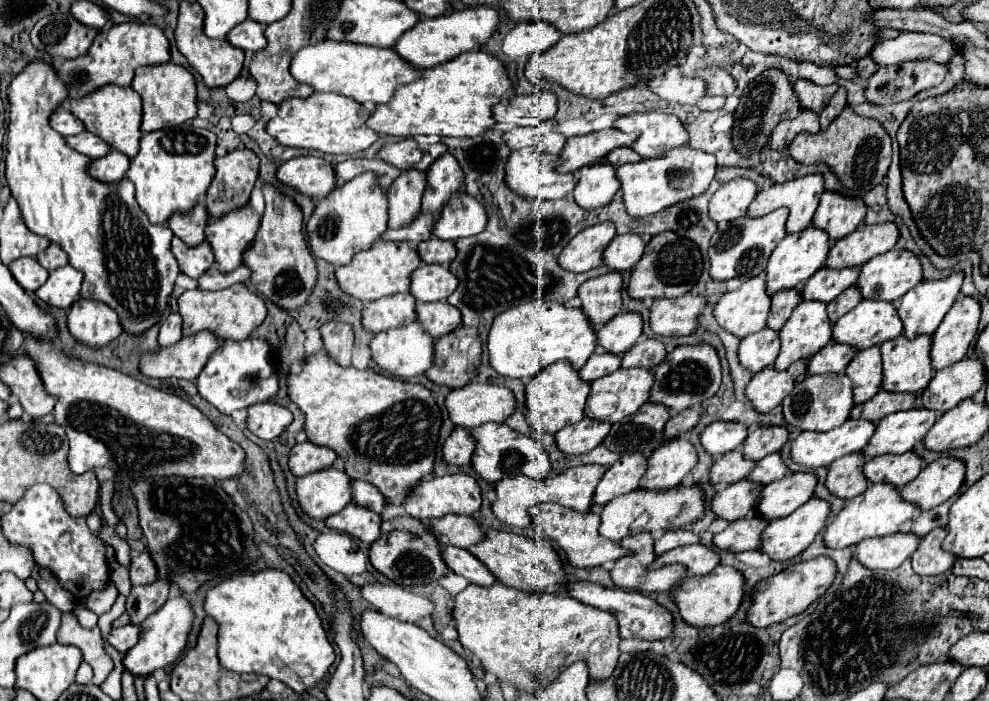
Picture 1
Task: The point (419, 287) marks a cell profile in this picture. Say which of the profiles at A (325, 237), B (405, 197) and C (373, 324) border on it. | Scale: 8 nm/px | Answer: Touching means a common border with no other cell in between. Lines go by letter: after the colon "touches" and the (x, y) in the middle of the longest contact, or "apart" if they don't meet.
A: apart
B: apart
C: touches (412, 295)

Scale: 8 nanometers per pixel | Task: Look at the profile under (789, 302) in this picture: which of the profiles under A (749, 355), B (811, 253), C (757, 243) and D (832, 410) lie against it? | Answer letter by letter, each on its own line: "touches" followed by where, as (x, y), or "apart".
A: touches (771, 329)
B: touches (784, 289)
C: apart
D: apart

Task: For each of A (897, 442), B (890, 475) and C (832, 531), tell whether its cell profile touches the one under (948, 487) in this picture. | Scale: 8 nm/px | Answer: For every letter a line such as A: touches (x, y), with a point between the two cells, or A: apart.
A: apart
B: touches (912, 479)
C: touches (908, 502)

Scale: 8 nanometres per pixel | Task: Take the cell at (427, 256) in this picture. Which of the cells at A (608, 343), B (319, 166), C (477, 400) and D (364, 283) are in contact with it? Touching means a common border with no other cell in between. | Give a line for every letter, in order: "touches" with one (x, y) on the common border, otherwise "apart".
A: apart
B: apart
C: apart
D: touches (418, 255)

